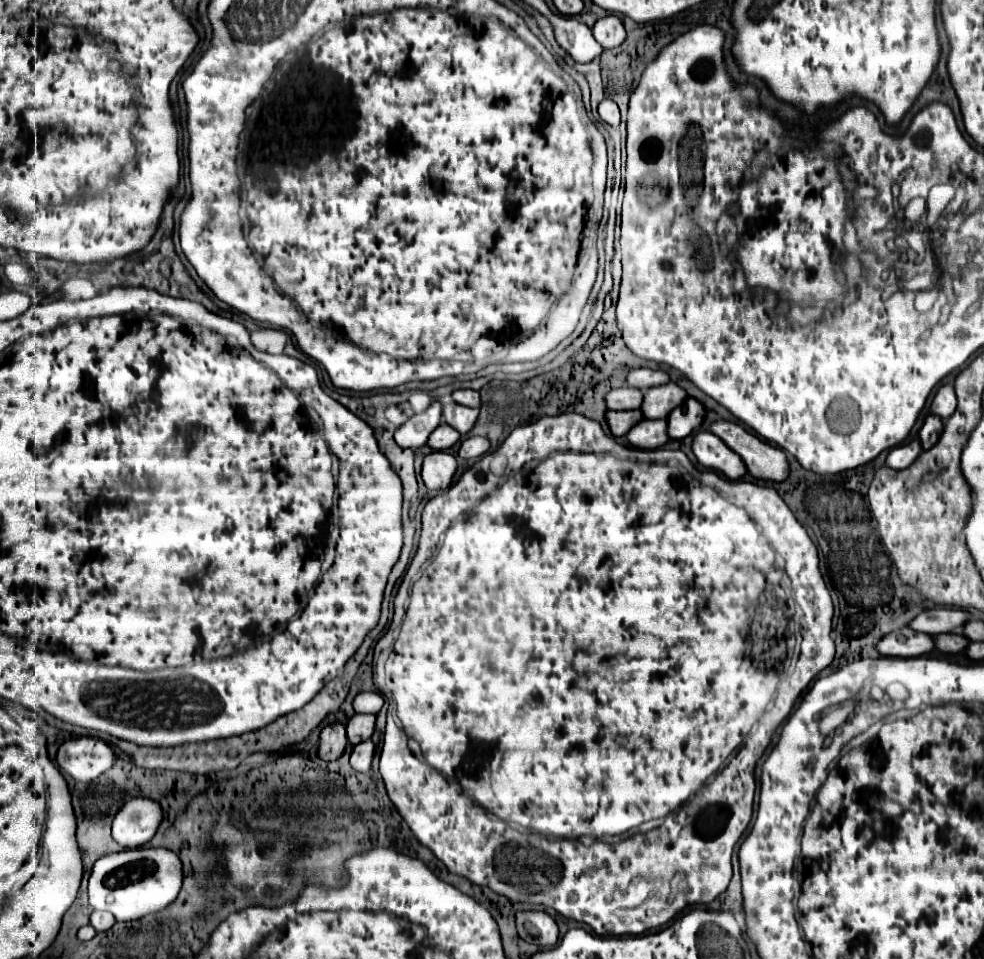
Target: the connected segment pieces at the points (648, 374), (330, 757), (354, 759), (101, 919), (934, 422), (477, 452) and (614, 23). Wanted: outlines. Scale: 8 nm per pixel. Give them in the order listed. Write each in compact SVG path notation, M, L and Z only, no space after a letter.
M646 367L644 369L632 369L628 373L628 377L626 377L626 385L634 387L634 389L640 389L640 391L664 385L668 381L670 381L668 373L664 373L664 371L652 371L652 369L646 369Z
M332 723L326 725L320 733L320 749L318 755L324 761L334 761L338 759L344 749L348 745L348 737L346 737L346 725L344 723Z
M370 739L362 741L360 745L354 745L350 755L350 765L360 773L368 773L372 757L374 757L374 743Z
M94 911L90 915L90 925L96 929L96 931L108 931L112 925L114 925L116 919L112 919L112 915L108 915L106 911Z
M928 415L926 421L924 421L924 425L922 425L922 429L920 429L920 433L918 433L922 449L924 449L924 451L930 449L930 447L938 441L940 433L942 433L942 421L936 419L934 415Z
M468 437L462 441L458 455L462 459L476 459L476 457L482 457L488 451L488 447L490 443L486 437Z
M612 15L598 19L596 25L592 27L592 33L594 33L594 39L604 49L614 49L614 47L622 45L626 39L626 31L624 31L622 21L618 17L612 17Z

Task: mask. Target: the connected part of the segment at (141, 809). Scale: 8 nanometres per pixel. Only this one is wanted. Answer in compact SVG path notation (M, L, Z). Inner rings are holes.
M130 799L112 821L112 837L124 849L138 849L146 845L162 819L162 809L152 799Z

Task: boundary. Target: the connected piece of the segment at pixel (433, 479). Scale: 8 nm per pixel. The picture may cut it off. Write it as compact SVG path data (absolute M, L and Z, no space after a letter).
M434 451L424 457L422 463L422 481L428 491L444 491L450 487L456 471L456 459L450 453Z

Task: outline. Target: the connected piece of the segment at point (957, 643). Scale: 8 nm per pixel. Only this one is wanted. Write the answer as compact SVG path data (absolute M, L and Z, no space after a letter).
M944 633L944 635L932 635L936 649L942 653L960 653L968 647L968 639L964 639L964 635L958 633Z

